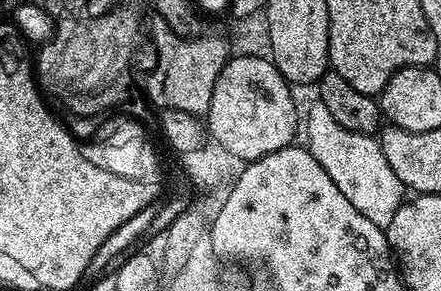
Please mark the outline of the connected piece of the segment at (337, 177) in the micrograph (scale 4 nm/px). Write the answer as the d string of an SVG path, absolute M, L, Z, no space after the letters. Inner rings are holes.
M312 100L312 105L305 113L305 129L307 125L306 148L310 149L313 159L325 167L325 175L337 183L341 195L369 219L369 223L380 227L386 227L393 223L393 215L397 215L400 205L405 200L405 190L401 179L393 175L393 167L389 167L389 162L385 160L385 151L381 151L378 140L374 136L366 133L354 133L345 131L333 115L319 102Z

